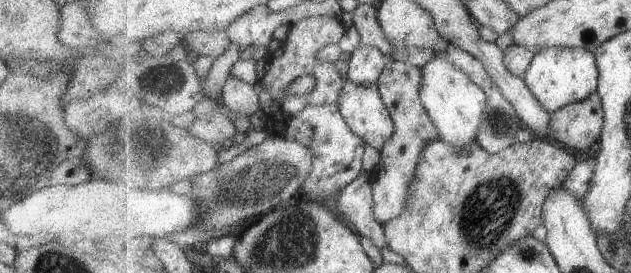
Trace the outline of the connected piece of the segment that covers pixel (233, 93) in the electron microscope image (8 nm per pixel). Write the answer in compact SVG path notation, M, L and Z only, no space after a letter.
M228 77L222 97L224 106L230 111L252 116L256 110L260 110L259 90L255 85L248 84L244 80Z

